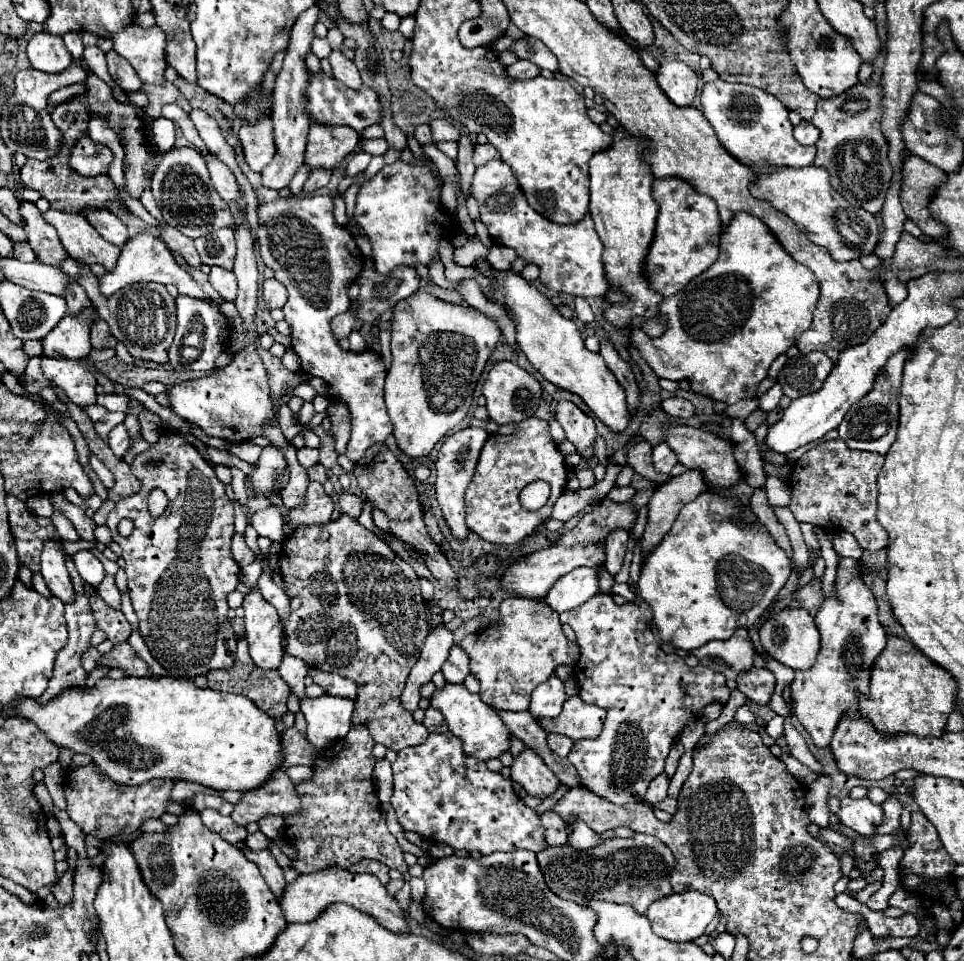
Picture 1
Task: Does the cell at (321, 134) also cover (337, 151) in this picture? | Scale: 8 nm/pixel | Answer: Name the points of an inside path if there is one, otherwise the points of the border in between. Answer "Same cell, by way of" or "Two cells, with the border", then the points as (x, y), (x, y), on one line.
Same cell, by way of (329, 145)

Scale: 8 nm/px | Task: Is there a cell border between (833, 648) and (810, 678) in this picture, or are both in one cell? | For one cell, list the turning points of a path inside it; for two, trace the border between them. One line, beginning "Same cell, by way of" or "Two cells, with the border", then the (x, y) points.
Same cell, by way of (827, 662)

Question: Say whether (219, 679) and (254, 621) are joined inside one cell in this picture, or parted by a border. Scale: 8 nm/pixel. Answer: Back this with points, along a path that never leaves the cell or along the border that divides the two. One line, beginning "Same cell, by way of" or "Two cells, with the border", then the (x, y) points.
Two cells, with the border (243, 637), (247, 640), (248, 650), (251, 659), (255, 662), (255, 665), (257, 667), (261, 667), (261, 669), (278, 670)

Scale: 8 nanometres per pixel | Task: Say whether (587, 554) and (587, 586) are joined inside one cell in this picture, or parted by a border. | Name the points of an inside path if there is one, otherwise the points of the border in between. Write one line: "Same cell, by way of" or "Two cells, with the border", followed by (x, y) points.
Two cells, with the border (560, 579), (563, 578), (563, 575), (567, 575), (567, 573), (570, 573), (571, 571), (573, 571), (573, 569), (578, 569), (579, 567), (601, 567)

